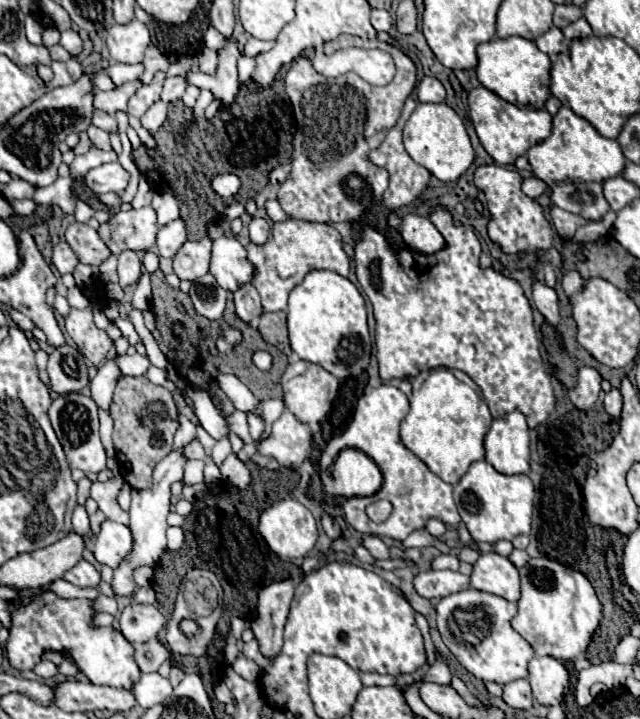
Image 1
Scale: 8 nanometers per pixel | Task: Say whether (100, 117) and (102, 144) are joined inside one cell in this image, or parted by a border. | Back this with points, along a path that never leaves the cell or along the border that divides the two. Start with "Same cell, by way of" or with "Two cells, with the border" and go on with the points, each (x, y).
Two cells, with the border (92, 125), (95, 125), (97, 126), (97, 128), (101, 128), (101, 130), (105, 130), (105, 132), (110, 133)

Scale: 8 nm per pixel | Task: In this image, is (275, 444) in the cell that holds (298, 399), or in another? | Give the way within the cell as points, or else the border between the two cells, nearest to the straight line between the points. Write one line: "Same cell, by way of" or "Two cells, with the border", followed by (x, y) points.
Two cells, with the border (286, 409), (289, 409), (295, 416), (297, 416), (299, 420), (301, 420), (301, 422), (304, 422), (305, 424), (308, 424), (313, 427)

